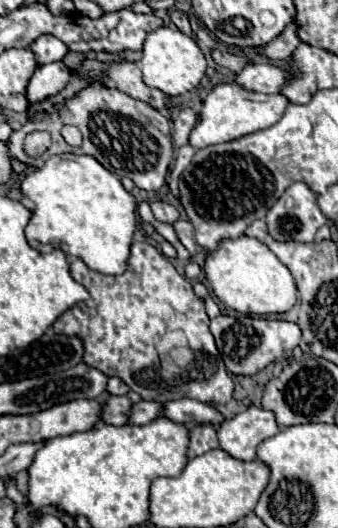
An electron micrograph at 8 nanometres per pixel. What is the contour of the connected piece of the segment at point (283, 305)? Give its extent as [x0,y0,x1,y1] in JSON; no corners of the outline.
[203,236,297,314]

